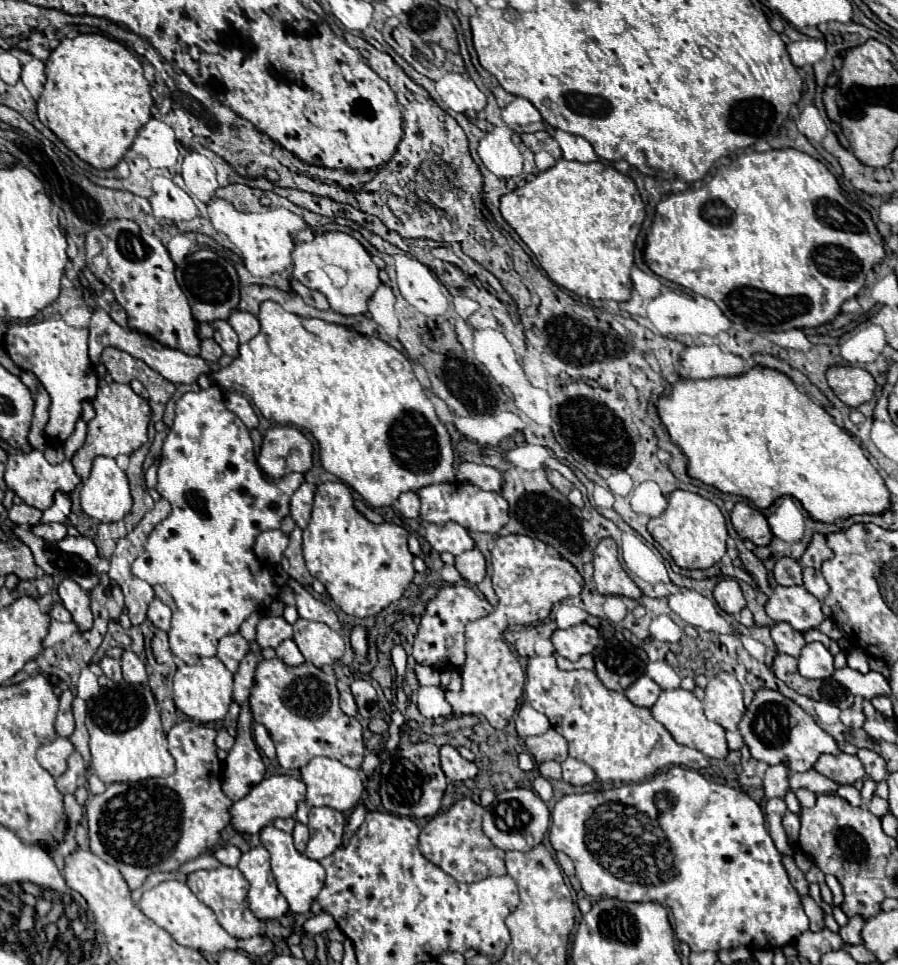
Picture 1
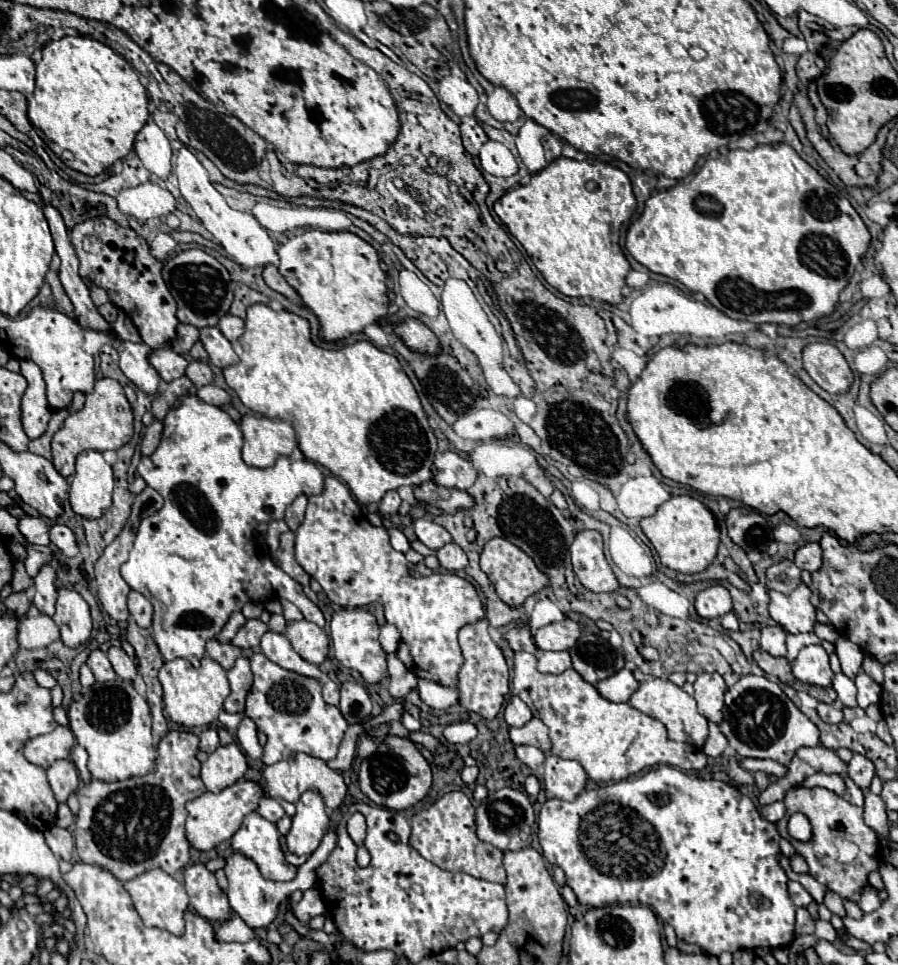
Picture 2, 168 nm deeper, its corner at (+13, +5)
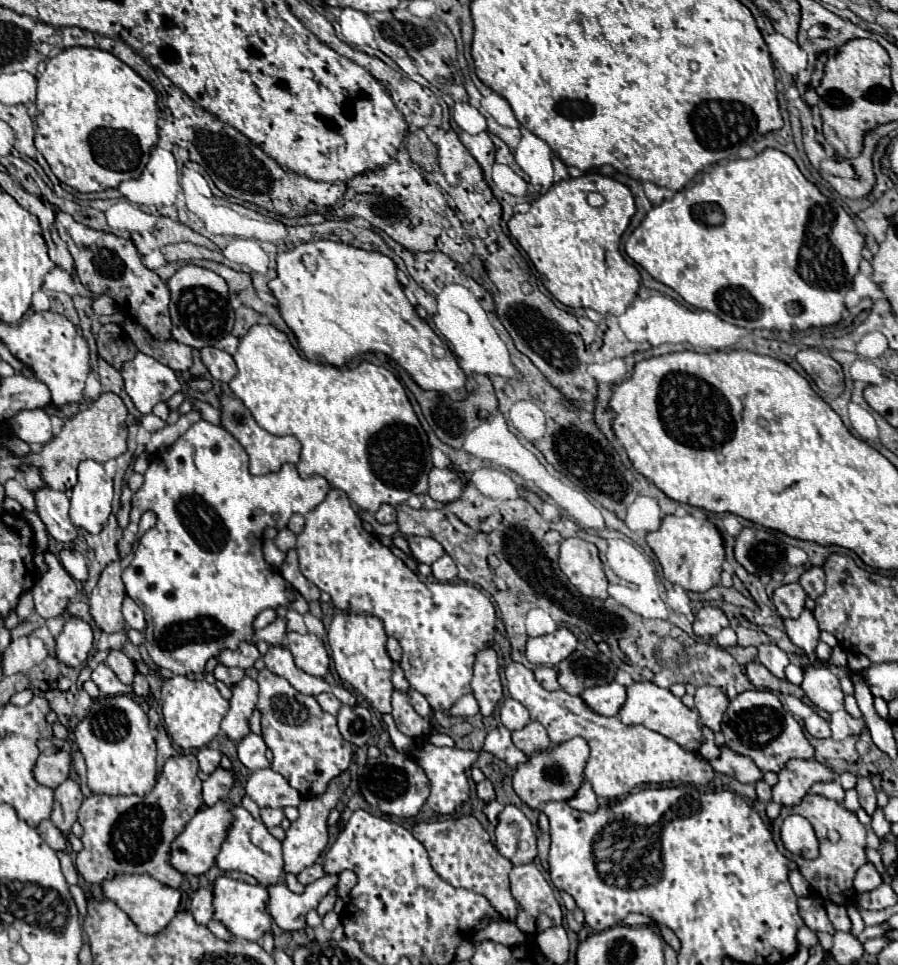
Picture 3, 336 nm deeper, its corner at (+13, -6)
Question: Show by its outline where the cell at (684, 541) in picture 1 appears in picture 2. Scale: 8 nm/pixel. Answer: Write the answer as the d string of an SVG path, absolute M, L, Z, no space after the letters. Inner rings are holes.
M674 495L666 503L658 507L658 511L650 517L640 521L644 535L654 545L656 553L660 555L660 563L680 571L680 573L698 573L704 571L718 553L720 531L716 527L714 515L710 509L694 497L688 495Z

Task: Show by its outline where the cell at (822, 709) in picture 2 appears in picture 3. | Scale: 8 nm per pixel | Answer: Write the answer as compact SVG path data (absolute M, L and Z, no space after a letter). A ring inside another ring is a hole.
M810 714L804 720L804 728L808 730L808 734L812 734L814 738L830 738L830 724L820 718L818 714Z

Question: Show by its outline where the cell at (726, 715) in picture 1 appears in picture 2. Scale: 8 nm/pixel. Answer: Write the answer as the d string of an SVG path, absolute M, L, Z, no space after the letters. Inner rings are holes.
M702 673L694 681L694 699L698 703L698 713L708 721L722 721L726 683L718 673Z

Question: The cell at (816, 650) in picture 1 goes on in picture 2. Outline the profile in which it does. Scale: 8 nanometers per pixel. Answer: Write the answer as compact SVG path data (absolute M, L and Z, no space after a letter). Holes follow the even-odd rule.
M822 645L804 647L792 663L792 673L796 679L820 687L828 687L834 675L828 663L828 653Z

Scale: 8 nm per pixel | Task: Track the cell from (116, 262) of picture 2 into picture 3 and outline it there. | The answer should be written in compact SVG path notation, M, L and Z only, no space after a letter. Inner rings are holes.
M56 210L54 226L60 234L60 238L66 242L68 252L74 258L74 268L80 278L80 282L92 292L92 294L108 294L118 304L118 310L126 316L132 316L138 324L142 324L154 338L164 334L166 340L170 340L170 314L168 314L168 302L170 292L164 280L156 276L152 270L148 270L142 264L142 256L138 254L136 246L126 240L118 238L108 232L90 230L88 226L82 226L74 222L74 218L62 210Z

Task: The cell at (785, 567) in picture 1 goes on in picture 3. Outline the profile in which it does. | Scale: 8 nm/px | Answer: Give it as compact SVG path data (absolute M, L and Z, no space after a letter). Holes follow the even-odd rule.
M786 584L774 590L772 602L782 618L798 618L800 612L804 610L804 600L806 594L800 584Z

